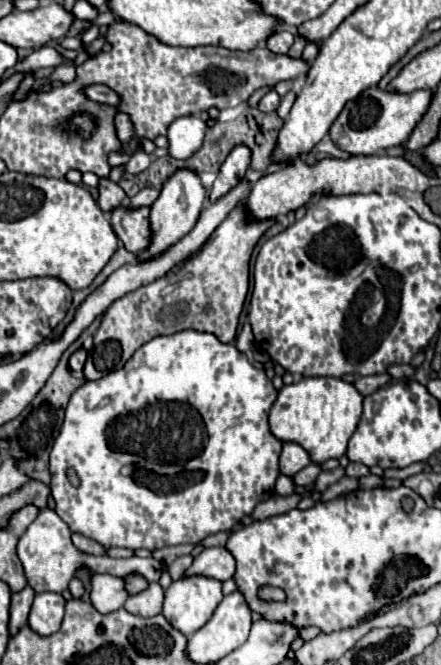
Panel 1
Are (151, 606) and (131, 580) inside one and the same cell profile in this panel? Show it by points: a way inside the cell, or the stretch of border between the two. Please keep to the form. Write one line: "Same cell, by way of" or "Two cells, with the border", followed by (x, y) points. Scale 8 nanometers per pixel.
Two cells, with the border (129, 595), (135, 595), (136, 593), (143, 591), (144, 589), (146, 589), (146, 587), (148, 587), (149, 582)

